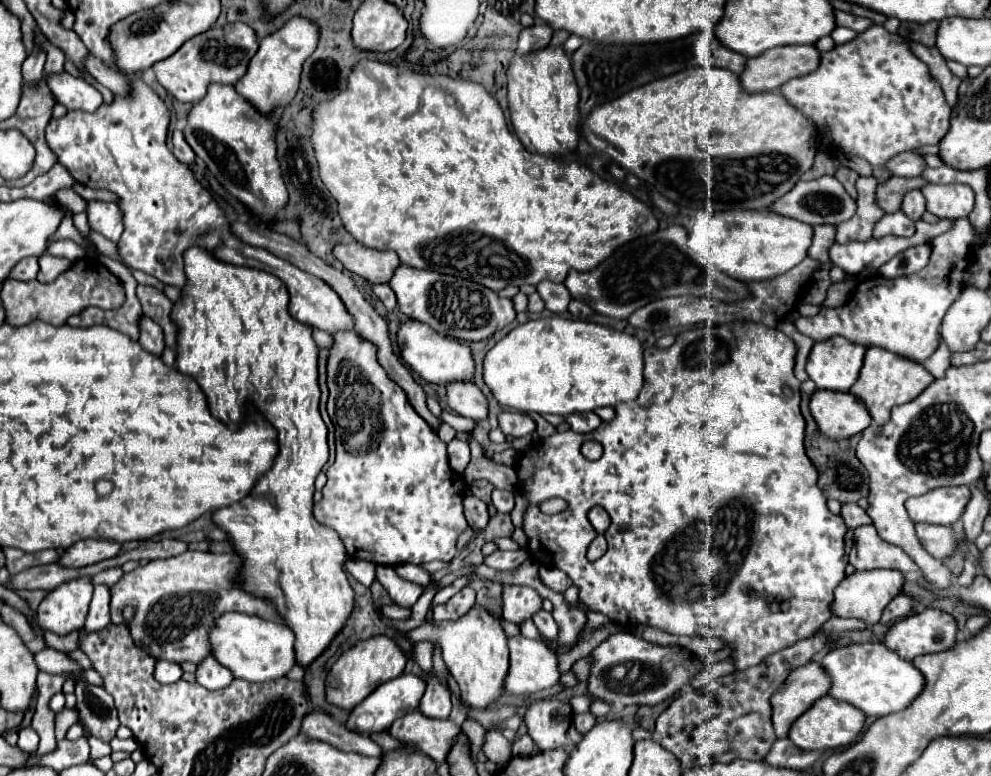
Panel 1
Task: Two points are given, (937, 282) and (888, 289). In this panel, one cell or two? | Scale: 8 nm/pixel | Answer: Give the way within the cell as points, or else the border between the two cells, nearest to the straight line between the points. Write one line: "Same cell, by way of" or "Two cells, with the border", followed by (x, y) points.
Same cell, by way of (885, 294)

